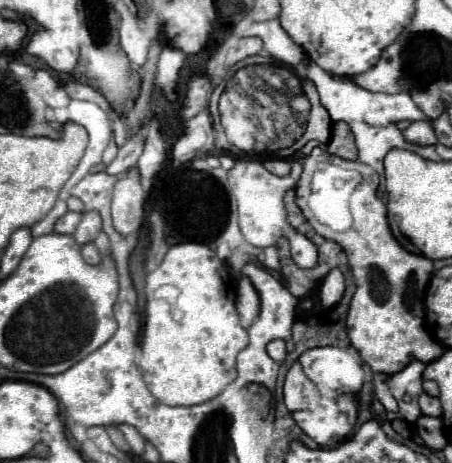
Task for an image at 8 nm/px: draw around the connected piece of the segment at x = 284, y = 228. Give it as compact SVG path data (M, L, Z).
M237 161L237 165L229 171L229 181L235 185L237 191L237 209L239 209L239 227L247 243L253 247L271 247L277 243L279 237L287 237L293 247L293 261L303 267L311 269L317 263L317 251L315 245L303 237L299 231L295 231L289 221L287 221L287 211L285 211L285 191L293 189L301 177L301 165L295 161L293 169L287 177L277 177L269 173L259 161Z

